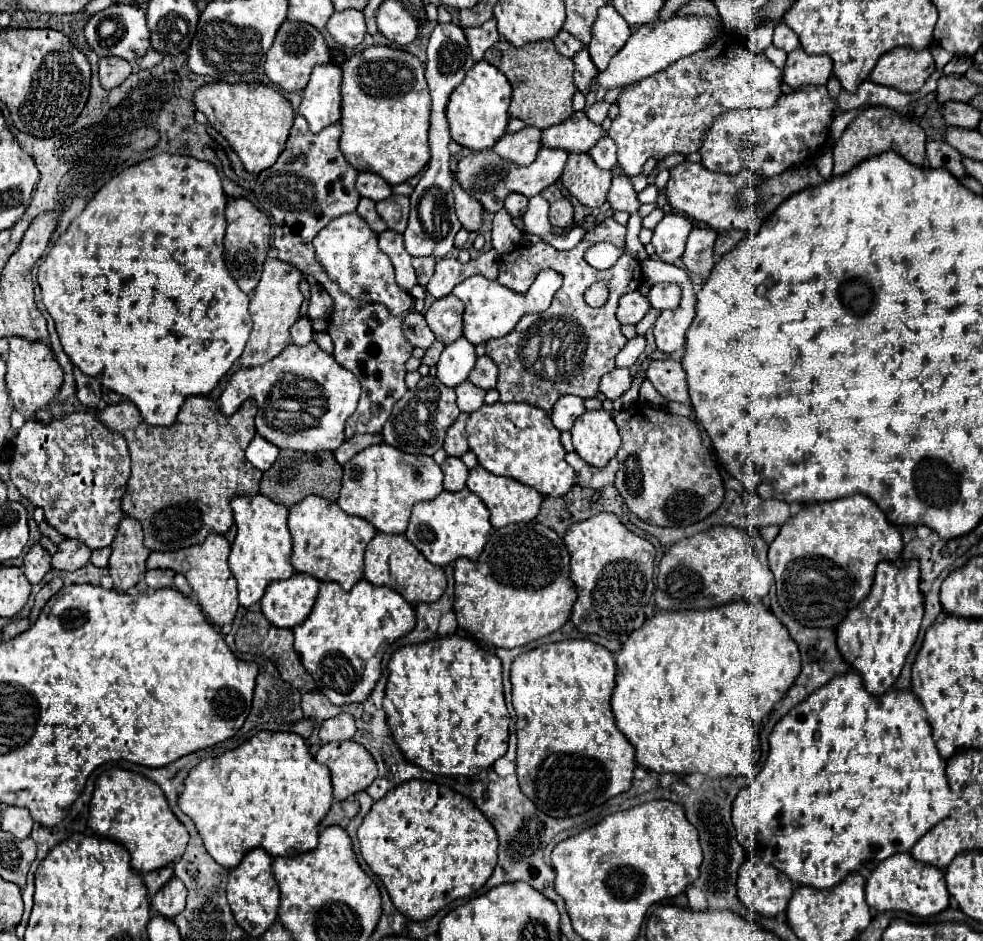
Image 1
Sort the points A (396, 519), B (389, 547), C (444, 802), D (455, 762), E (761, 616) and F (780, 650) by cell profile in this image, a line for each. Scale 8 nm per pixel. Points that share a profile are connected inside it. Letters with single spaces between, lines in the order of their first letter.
A
B
C
D
E F

